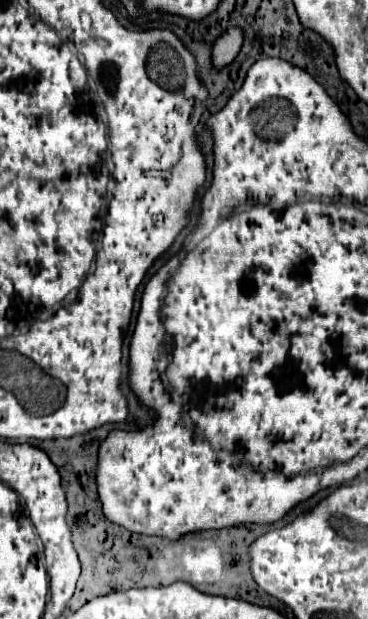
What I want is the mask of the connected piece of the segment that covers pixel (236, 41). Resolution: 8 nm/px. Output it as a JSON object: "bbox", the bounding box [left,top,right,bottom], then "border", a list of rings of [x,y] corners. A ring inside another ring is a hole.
{"bbox":[211,29,243,69],"border":[[[229,29],[225,35],[221,35],[217,39],[217,43],[211,49],[211,65],[215,69],[223,69],[227,67],[239,53],[243,43],[243,31],[237,29]]]}

